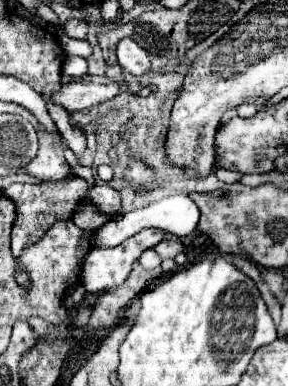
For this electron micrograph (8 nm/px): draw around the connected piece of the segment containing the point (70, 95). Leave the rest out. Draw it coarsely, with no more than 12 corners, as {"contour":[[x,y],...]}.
{"contour":[[84,77],[62,85],[54,103],[76,113],[110,101],[120,83],[110,77]]}

